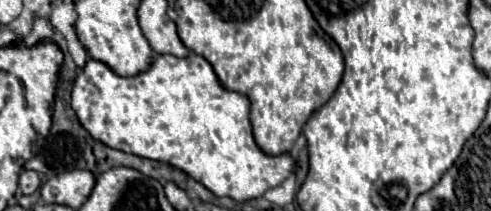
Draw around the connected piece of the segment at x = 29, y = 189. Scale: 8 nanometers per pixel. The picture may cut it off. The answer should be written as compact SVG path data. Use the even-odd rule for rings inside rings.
M22 171L20 173L20 179L18 179L18 187L24 195L32 195L38 187L40 187L40 175L34 173L34 171Z

